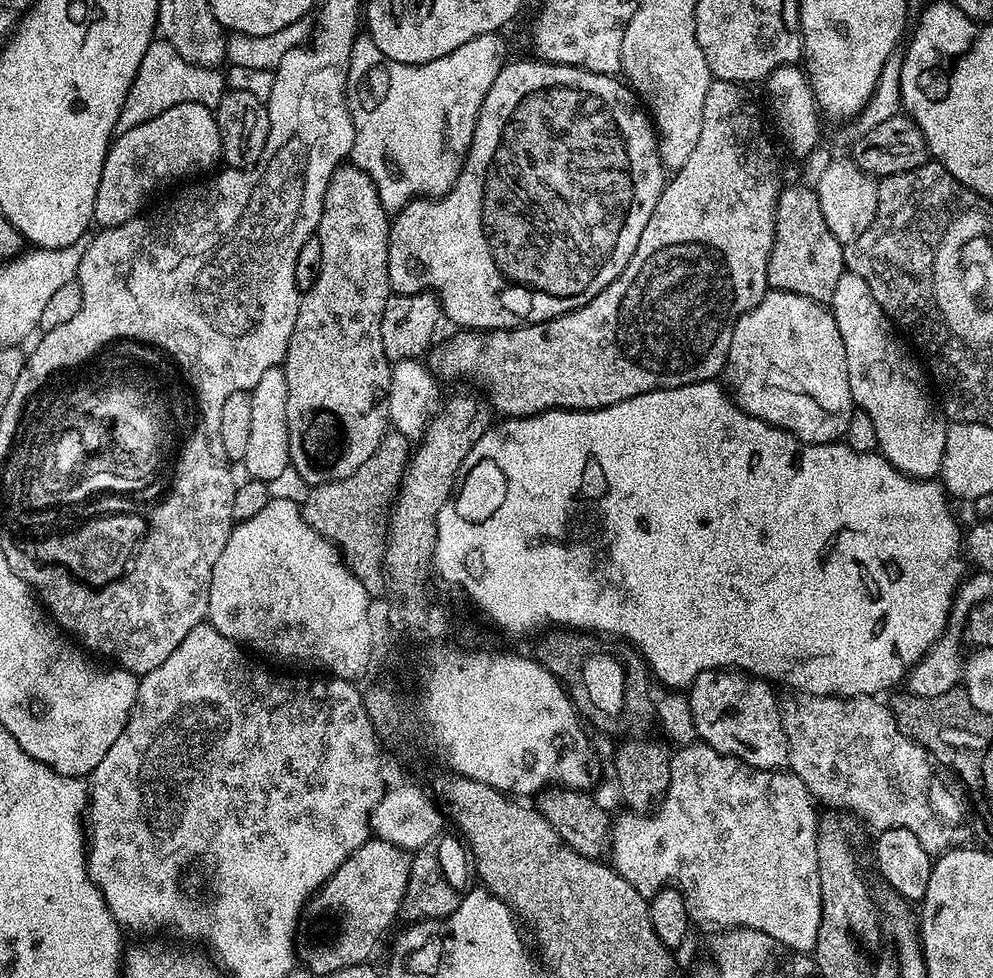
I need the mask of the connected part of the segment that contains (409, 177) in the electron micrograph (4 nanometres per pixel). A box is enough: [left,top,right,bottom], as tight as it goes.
[350,32,502,212]

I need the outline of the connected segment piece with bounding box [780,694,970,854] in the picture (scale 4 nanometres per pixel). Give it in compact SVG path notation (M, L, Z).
M803 694L793 695L793 700L784 700L780 706L780 717L782 718L782 730L786 734L786 746L788 747L788 768L806 786L806 790L812 795L813 801L827 806L832 810L839 810L845 814L851 814L857 821L865 820L872 827L872 830L883 830L886 828L901 828L910 830L910 834L915 834L918 842L922 842L924 849L933 854L948 852L952 848L963 847L969 840L970 826L968 824L968 812L970 816L970 806L961 792L952 792L945 788L941 780L934 775L935 767L930 763L930 757L920 744L913 742L906 734L898 730L896 720L892 716L891 707L887 703L883 704L883 699L875 696L805 696Z

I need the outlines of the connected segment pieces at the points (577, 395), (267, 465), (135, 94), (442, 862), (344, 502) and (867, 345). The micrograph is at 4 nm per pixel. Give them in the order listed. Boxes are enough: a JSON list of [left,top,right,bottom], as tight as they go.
[[426,79,782,418],[242,366,289,483],[116,38,227,135],[400,834,464,922],[300,430,410,598],[830,270,948,479]]

